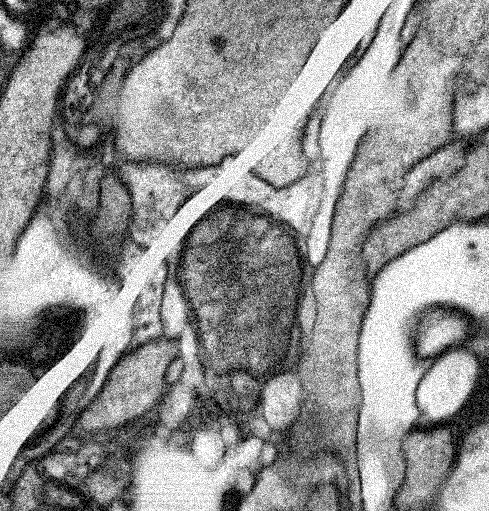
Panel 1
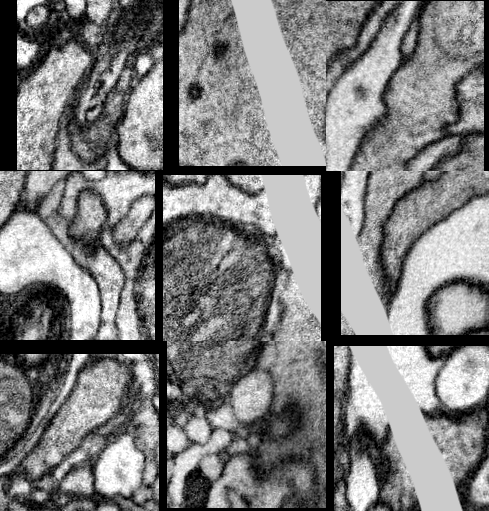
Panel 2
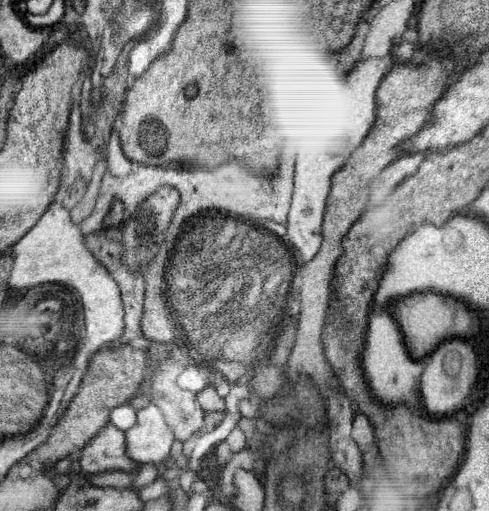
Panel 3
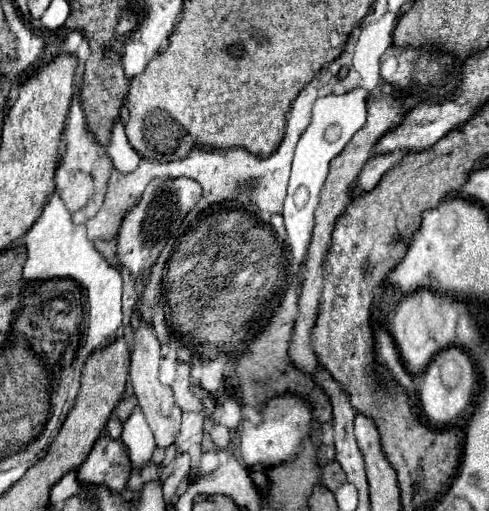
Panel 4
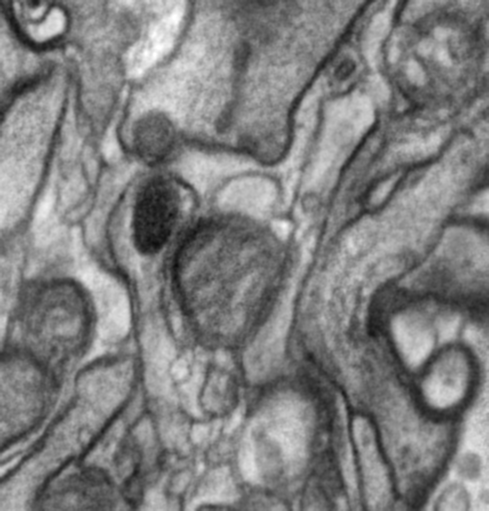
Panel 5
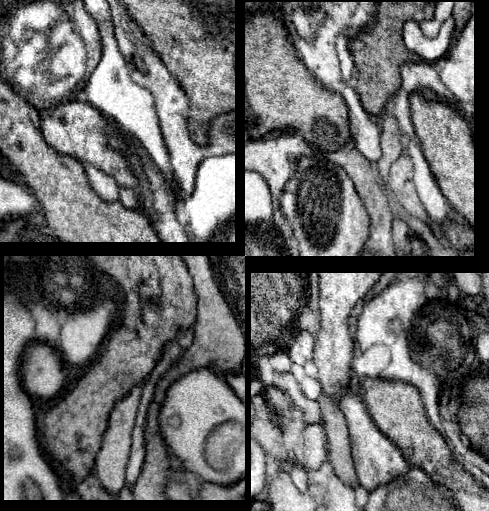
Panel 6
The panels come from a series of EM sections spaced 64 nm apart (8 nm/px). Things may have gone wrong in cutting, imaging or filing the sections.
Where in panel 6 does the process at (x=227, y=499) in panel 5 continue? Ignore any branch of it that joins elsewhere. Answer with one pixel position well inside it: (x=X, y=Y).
(x=285, y=501)

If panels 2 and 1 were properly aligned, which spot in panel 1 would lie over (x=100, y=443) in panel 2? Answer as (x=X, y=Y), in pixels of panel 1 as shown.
(x=136, y=436)

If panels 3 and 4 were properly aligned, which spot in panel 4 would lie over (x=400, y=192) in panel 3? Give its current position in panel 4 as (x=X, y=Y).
(x=395, y=174)

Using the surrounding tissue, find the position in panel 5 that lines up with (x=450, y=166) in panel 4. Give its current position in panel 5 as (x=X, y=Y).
(x=461, y=180)

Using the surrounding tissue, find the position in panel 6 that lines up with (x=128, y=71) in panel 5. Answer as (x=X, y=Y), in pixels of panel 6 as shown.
(x=346, y=76)

